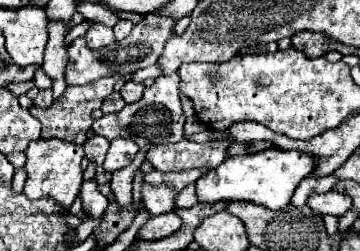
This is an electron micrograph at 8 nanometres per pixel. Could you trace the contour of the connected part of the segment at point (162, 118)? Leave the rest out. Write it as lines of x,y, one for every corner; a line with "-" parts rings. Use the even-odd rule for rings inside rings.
167,75
167,77
157,77
153,87
145,89
143,97
133,103
133,105
125,105
119,113
109,113
103,115
101,119
97,119
91,127
91,131
95,135
105,137
107,141
113,141
117,137
123,139
133,139
139,149
143,147
159,147
159,145
167,145
167,143
177,143
183,139
183,123
185,123
185,115
181,109
181,99
179,99
179,75

